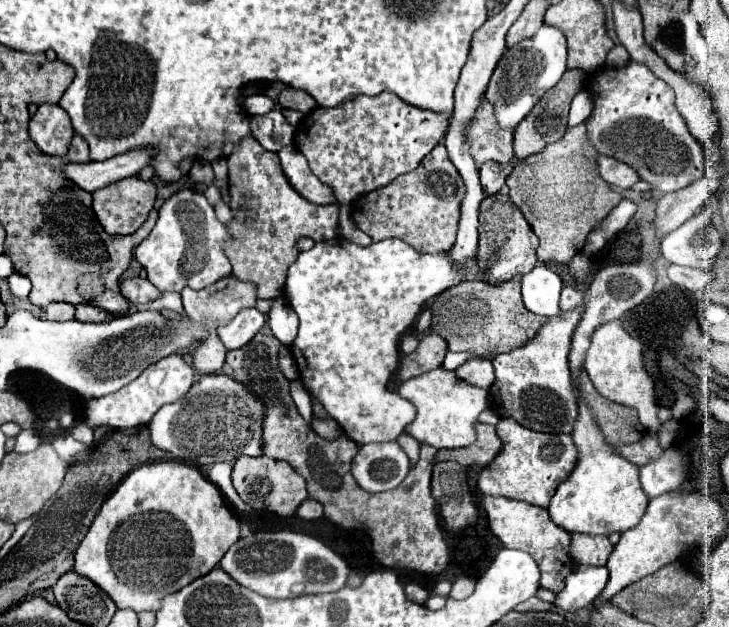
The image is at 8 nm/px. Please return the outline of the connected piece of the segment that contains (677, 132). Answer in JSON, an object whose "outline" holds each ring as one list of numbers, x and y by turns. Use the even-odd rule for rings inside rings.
{"outline":[[628,60,622,68,606,68,592,78,588,92,592,96,594,108,590,118,586,120,586,134,588,134,588,142,592,142,598,154,610,156,628,166,634,166,640,180,648,182,660,194,676,192,696,182,704,174,706,154,700,142,688,132,684,118,680,118,680,112,676,110,676,104,674,104,672,88,664,84,660,78,656,78,648,70,648,66]]}

